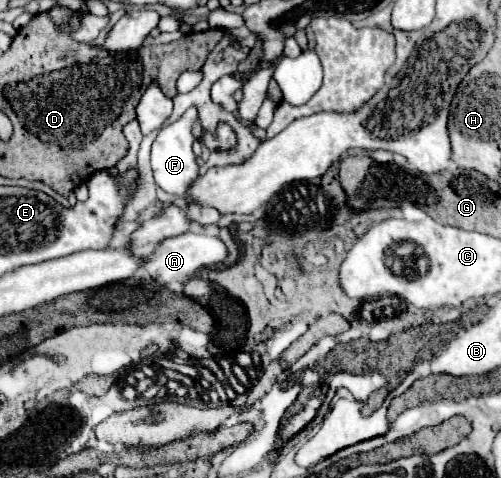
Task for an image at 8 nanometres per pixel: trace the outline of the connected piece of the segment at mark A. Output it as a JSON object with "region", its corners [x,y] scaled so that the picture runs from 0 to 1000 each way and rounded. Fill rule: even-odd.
{"region":[[[369,485],[357,490],[349,498],[333,498],[325,502],[301,531],[285,536],[285,561],[313,573],[321,594],[341,594],[341,590],[373,590],[377,582],[385,582],[385,573],[397,561],[409,556],[433,556],[437,548],[445,548],[453,540],[453,515],[441,498],[433,494],[413,494],[401,485]]]}

